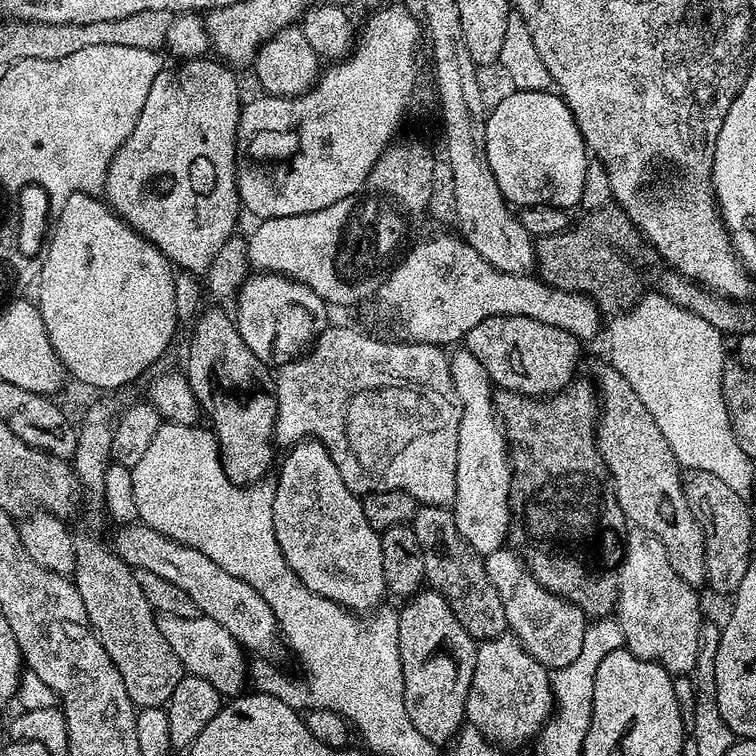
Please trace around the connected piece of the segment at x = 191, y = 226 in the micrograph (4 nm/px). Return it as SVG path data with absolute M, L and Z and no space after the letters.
M197 58L194 60L185 60L177 63L177 68L165 67L158 73L154 78L154 86L150 86L148 101L146 102L146 106L142 106L142 114L138 118L138 122L134 126L130 138L126 138L126 142L122 142L118 154L114 154L114 158L110 162L110 170L106 174L103 190L108 207L117 216L124 219L140 236L146 237L168 259L169 264L175 266L177 269L193 274L207 273L208 267L218 255L218 250L222 250L222 246L226 246L226 242L237 231L236 219L242 216L240 191L236 185L236 131L238 130L240 109L242 107L240 84L236 81L234 74L236 72L227 63L221 62L216 58L212 58L214 60L208 59Z

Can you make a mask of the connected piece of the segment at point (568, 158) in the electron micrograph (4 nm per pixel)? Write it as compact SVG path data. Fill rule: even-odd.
M550 90L510 92L489 111L486 126L486 154L495 181L509 205L552 206L554 208L577 207L585 190L586 170L590 153L578 130L573 112L562 96Z

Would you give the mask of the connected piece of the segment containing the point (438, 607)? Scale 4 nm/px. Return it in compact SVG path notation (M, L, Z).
M421 590L407 601L398 615L398 650L402 658L402 674L404 675L404 701L406 714L410 714L410 722L414 722L414 730L422 734L434 745L444 746L459 737L466 724L464 711L470 694L470 682L474 678L474 662L476 661L477 641L464 629L462 622L450 610L446 598L437 592Z

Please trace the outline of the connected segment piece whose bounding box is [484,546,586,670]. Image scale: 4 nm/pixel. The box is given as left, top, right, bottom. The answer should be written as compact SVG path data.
M511 547L494 550L494 554L484 557L484 565L494 590L498 590L498 598L502 598L511 635L515 636L522 647L545 668L555 670L570 666L570 662L578 658L584 645L584 611L543 588L530 575L524 561Z

